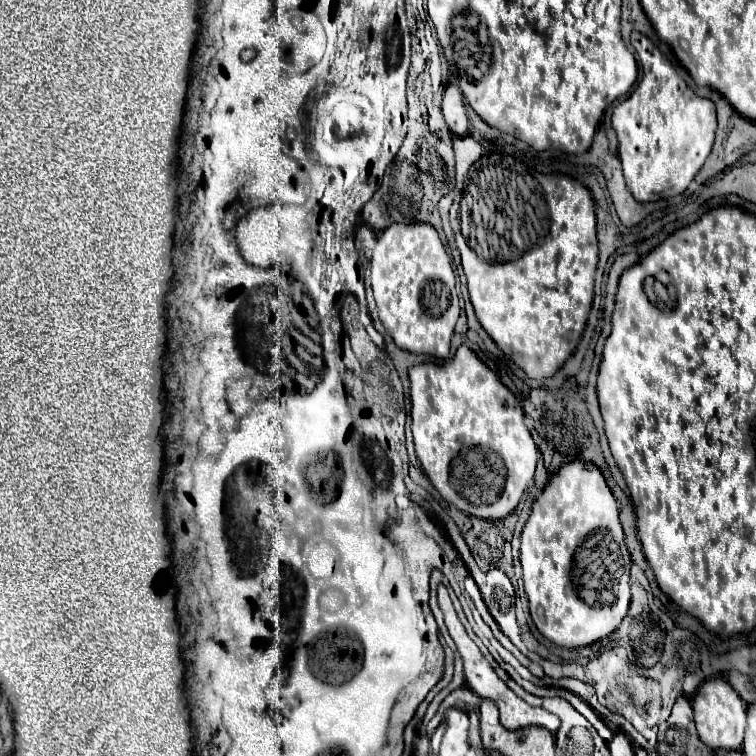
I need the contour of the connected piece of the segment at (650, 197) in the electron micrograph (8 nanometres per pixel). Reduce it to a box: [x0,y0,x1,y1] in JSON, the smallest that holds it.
[613,32,717,204]

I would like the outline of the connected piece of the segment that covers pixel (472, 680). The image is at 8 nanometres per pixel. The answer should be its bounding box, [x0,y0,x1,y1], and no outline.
[439,584,559,734]

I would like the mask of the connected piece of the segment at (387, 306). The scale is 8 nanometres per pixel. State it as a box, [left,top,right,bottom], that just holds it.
[371,224,459,358]

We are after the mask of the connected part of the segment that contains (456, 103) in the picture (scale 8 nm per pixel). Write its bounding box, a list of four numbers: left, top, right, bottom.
[443,84,469,136]

